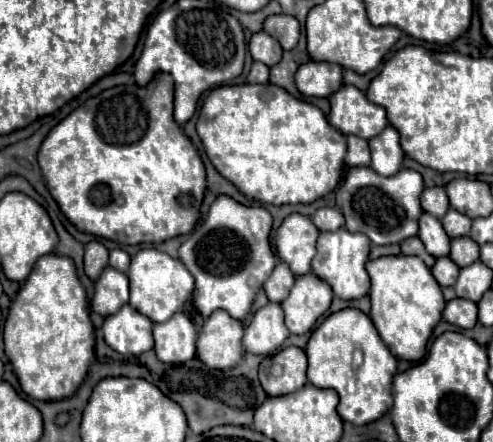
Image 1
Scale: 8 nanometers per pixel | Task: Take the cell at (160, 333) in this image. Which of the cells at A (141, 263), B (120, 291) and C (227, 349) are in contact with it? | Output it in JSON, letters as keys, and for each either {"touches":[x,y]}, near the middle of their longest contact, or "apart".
{"A":{"touches":[169,317]},"B":"apart","C":{"touches":[195,342]}}

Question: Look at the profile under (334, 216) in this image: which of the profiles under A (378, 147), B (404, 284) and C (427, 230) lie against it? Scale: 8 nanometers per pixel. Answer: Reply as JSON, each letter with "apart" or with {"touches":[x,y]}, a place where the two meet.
{"A":"apart","B":"apart","C":"apart"}

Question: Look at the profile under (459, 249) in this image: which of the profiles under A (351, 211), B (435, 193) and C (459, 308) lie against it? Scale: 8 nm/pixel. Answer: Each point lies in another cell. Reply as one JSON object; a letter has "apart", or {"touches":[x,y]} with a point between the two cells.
{"A":"apart","B":"apart","C":"apart"}

